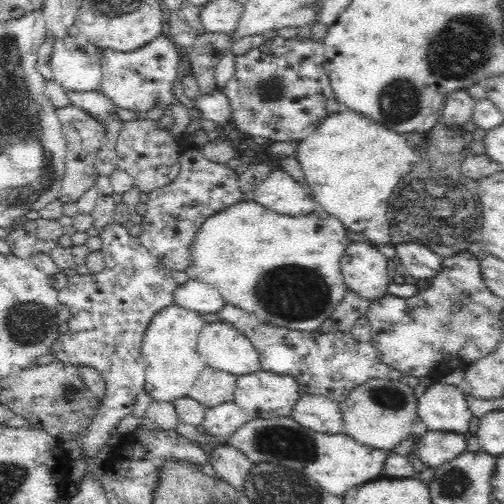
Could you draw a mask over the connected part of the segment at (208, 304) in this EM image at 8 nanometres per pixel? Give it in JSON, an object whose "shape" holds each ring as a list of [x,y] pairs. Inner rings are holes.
{"shape":[[[198,279],[178,285],[173,294],[173,302],[201,315],[217,313],[225,305],[220,291],[215,286]]]}

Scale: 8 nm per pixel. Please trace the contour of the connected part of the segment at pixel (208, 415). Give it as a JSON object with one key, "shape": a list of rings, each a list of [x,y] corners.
{"shape":[[[232,400],[207,408],[201,425],[205,433],[218,438],[229,437],[251,418]]]}

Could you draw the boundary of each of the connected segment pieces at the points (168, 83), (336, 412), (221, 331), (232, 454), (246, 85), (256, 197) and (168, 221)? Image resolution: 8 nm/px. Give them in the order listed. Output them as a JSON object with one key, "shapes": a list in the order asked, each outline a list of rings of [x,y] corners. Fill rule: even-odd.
{"shapes":[[[[161,33],[152,40],[152,43],[130,53],[120,54],[113,53],[113,50],[102,50],[102,52],[98,50],[102,71],[99,90],[116,107],[145,113],[152,106],[162,106],[167,111],[168,104],[176,101],[170,90],[172,90],[172,83],[176,80],[179,57],[166,33]]],[[[300,394],[292,407],[291,417],[304,428],[322,434],[343,432],[343,416],[339,402],[328,396]]],[[[223,320],[204,325],[199,332],[197,349],[208,367],[235,377],[261,369],[259,352],[249,338]]],[[[228,444],[215,447],[211,461],[218,477],[238,490],[244,488],[246,479],[249,474],[252,474],[252,468],[254,468],[254,464],[245,454]]],[[[277,35],[268,39],[259,48],[254,48],[235,58],[235,73],[228,80],[223,93],[231,104],[234,124],[239,131],[252,136],[268,138],[270,142],[301,141],[310,136],[328,117],[326,102],[335,94],[324,70],[326,47],[324,42],[311,38],[301,38],[298,35],[289,39]]],[[[282,169],[273,170],[256,186],[252,200],[288,216],[300,216],[320,210],[320,206],[304,190],[304,185]]],[[[200,148],[181,153],[180,164],[181,169],[178,176],[170,184],[148,193],[148,198],[145,202],[147,211],[143,214],[140,224],[142,231],[138,237],[140,245],[172,272],[185,272],[191,266],[191,246],[203,222],[213,214],[222,212],[225,208],[242,200],[242,191],[240,190],[235,170],[228,167],[227,164],[216,164],[208,160],[200,152]]]]}

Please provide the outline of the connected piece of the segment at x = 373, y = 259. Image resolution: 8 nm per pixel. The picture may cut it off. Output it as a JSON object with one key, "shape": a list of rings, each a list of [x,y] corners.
{"shape":[[[353,243],[340,262],[342,280],[347,289],[370,302],[386,296],[388,285],[387,258],[366,243]]]}

